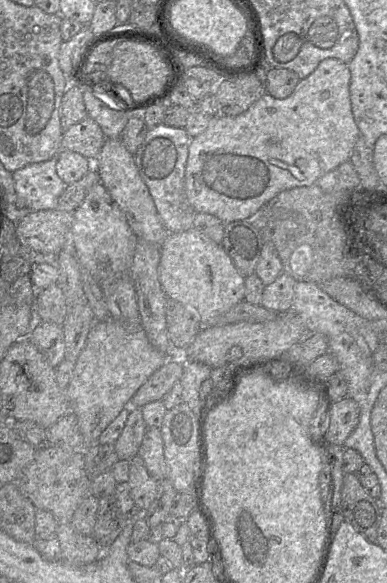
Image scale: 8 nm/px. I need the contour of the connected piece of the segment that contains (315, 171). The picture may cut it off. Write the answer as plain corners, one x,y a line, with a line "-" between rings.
327,58
321,61
309,76
300,79
294,92
289,97
277,99
265,92
245,112
237,116
222,114
214,116
207,129
198,136
192,138
189,143
189,155
185,173
185,192
186,197
195,212
214,215
224,224
238,220
245,220
253,217
255,214
260,214
265,205
280,192
296,187
313,185
323,175
334,170
342,163
349,161
353,147
360,137
360,131
355,122
352,111
350,81
351,73
348,65
340,60

